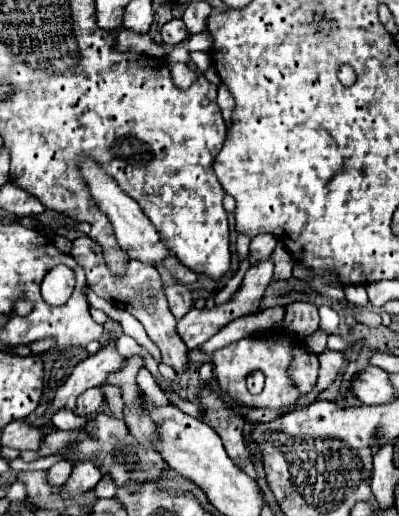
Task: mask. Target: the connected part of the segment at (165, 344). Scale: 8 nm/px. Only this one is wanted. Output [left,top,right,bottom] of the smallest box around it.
[70,235,186,373]

